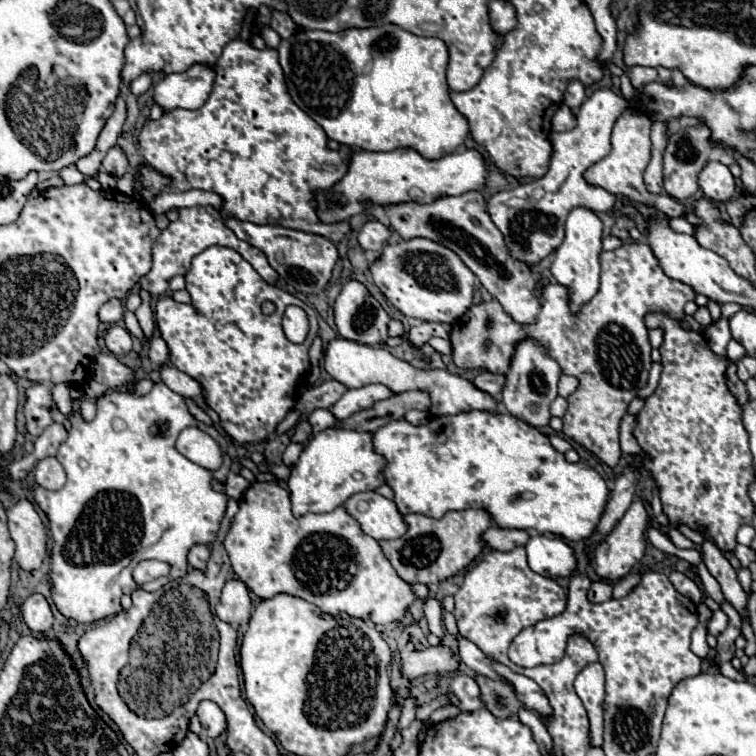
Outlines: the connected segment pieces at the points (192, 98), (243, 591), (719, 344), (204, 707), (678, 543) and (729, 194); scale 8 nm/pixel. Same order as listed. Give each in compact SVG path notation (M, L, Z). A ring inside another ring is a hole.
M194 65L186 73L166 75L154 87L154 101L162 111L174 109L198 109L206 103L214 83L214 69L206 65Z
M238 579L228 581L222 589L220 603L216 605L216 615L234 627L240 627L248 623L250 609L252 601L248 595L248 587Z
M720 317L718 321L714 321L710 327L706 327L706 341L710 345L710 349L716 353L716 355L726 355L724 353L724 347L728 345L728 341L732 339L730 337L730 319L728 317Z
M202 701L196 715L198 715L200 723L202 723L204 733L208 737L212 737L212 739L216 739L226 729L226 717L224 717L222 709L214 701Z
M669 528L669 536L674 545L679 549L696 548L700 549L700 546L693 543L691 540L686 538L679 530Z
M710 161L702 169L702 173L698 177L698 185L700 185L704 197L708 197L714 203L728 203L736 193L736 183L734 183L730 169L726 165L714 163L714 161Z

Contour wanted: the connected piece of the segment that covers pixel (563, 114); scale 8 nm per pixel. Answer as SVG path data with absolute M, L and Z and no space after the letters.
M560 105L560 109L554 113L554 123L551 125L552 131L568 131L574 125L576 125L576 117L570 111L570 107L568 105Z

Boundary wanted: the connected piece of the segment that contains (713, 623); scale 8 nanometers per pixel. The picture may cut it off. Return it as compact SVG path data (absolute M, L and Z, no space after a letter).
M722 611L712 613L712 617L708 619L708 633L714 635L714 637L718 637L726 627L728 627L728 617L726 617L726 613L722 613Z

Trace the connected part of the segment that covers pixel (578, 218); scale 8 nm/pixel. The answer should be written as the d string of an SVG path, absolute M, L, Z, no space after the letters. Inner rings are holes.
M574 207L566 219L566 237L556 251L552 275L568 289L570 311L578 313L582 303L588 303L600 287L600 251L602 251L602 221L586 207Z

